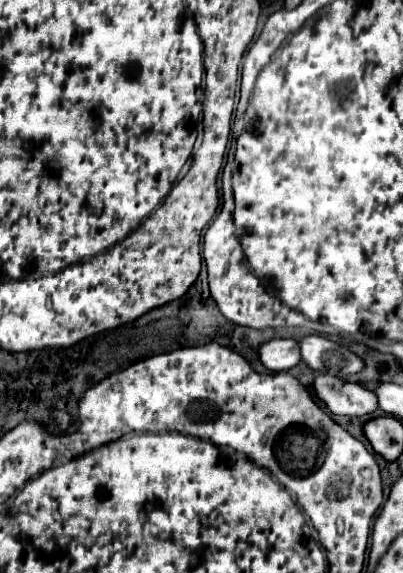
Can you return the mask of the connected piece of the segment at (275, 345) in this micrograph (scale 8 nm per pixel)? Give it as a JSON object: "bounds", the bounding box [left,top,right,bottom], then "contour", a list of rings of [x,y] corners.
{"bounds":[258,339,300,371],"contour":[[[270,339],[258,347],[262,365],[270,371],[286,371],[300,363],[300,349],[294,339]]]}

